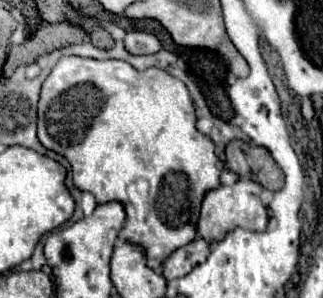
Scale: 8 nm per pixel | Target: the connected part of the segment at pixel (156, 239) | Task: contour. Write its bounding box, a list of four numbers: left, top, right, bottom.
[38,56,222,270]

